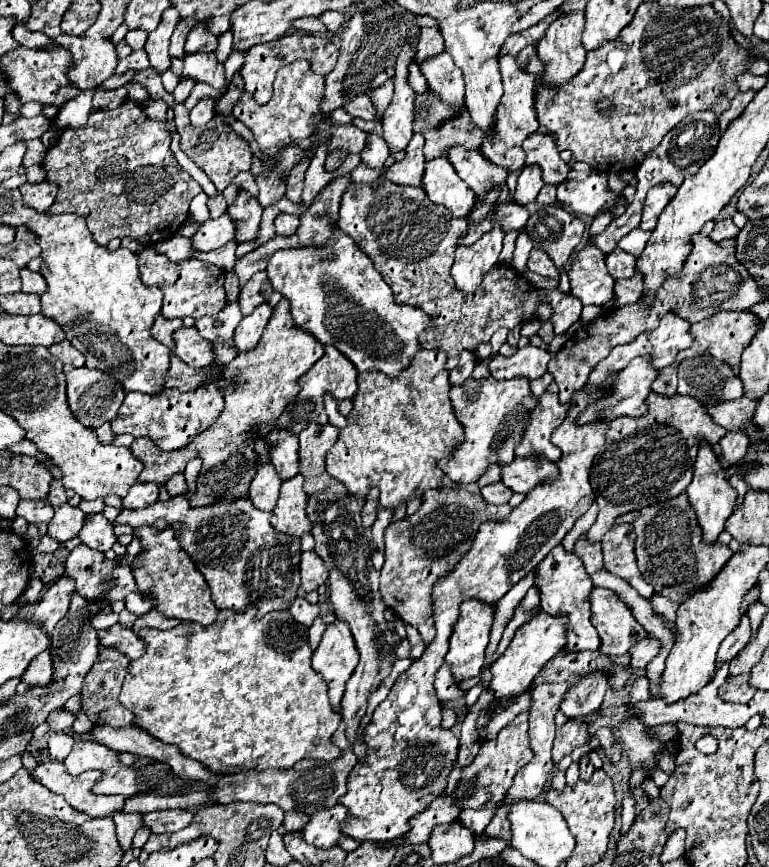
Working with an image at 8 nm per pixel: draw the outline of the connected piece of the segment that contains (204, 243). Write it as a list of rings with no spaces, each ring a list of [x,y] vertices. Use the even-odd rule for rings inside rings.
[[[227,213],[219,219],[205,221],[201,229],[193,235],[193,247],[197,251],[213,251],[229,241],[235,241],[235,223]]]

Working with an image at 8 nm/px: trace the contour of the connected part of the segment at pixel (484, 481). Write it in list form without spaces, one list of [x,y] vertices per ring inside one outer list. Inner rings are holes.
[[[491,465],[489,471],[485,471],[485,475],[477,481],[479,487],[485,487],[485,485],[491,485],[491,483],[497,483],[501,481],[501,467],[499,465]]]

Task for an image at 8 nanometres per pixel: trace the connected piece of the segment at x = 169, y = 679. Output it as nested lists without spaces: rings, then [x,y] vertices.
[[[247,607],[245,613],[219,611],[219,619],[213,625],[207,625],[207,627],[203,627],[199,623],[189,623],[189,621],[179,621],[179,625],[169,629],[169,631],[145,627],[145,629],[139,631],[139,637],[145,641],[147,651],[145,651],[143,657],[129,663],[127,675],[125,675],[125,681],[123,681],[123,691],[119,695],[119,703],[135,715],[133,723],[137,727],[141,727],[143,731],[147,731],[149,735],[153,735],[155,739],[159,739],[163,743],[179,747],[179,751],[183,755],[203,763],[211,773],[217,773],[217,775],[227,775],[227,773],[237,773],[237,771],[251,771],[251,769],[263,771],[263,769],[269,769],[269,767],[289,769],[301,759],[333,761],[333,759],[341,757],[339,749],[331,743],[331,735],[333,735],[333,731],[337,731],[341,715],[337,715],[333,711],[331,703],[329,703],[327,683],[311,667],[311,653],[313,651],[309,647],[307,635],[309,635],[309,629],[305,625],[297,623],[289,615],[289,611],[273,611],[273,613],[267,613],[265,617],[257,619],[257,617],[253,617],[253,607]]]

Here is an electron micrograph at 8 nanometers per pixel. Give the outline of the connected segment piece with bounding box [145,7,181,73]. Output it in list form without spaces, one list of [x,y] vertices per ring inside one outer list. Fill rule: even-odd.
[[[169,7],[167,11],[163,11],[163,17],[161,17],[161,23],[159,27],[149,33],[149,39],[147,39],[147,45],[145,45],[145,51],[149,55],[149,61],[151,61],[151,67],[157,71],[157,73],[163,73],[169,69],[171,65],[171,55],[169,55],[169,39],[177,27],[177,23],[181,21],[181,15],[175,7]]]

